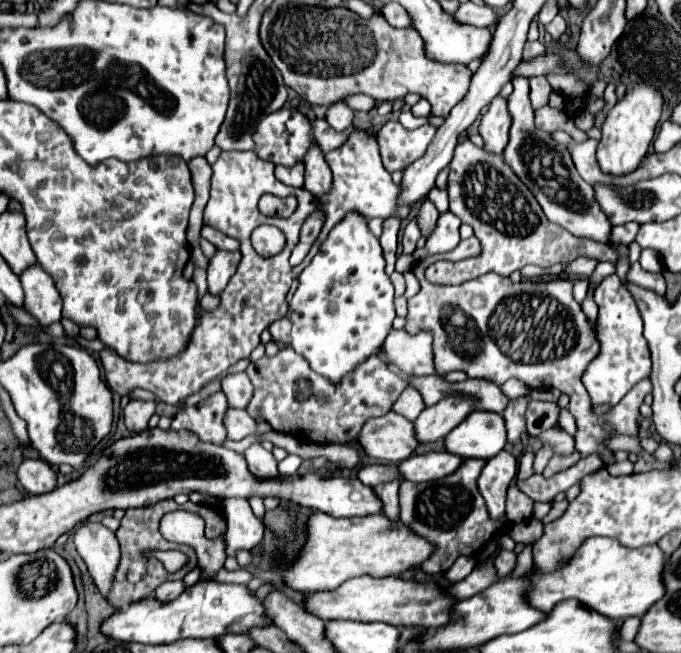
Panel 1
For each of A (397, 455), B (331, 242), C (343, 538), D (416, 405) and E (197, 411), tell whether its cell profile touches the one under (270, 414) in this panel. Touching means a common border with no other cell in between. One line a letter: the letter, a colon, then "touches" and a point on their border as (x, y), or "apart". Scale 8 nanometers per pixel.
A: touches (368, 419)
B: touches (323, 375)
C: apart
D: touches (398, 397)
E: apart

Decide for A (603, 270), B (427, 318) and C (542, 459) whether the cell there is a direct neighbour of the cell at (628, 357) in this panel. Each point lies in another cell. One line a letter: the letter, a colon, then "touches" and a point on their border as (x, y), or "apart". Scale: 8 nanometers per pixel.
A: touches (601, 281)
B: touches (589, 364)
C: apart

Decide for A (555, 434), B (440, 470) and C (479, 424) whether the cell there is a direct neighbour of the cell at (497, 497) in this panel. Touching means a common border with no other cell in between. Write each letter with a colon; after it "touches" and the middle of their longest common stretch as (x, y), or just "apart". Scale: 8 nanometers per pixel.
A: apart
B: apart
C: touches (494, 455)

